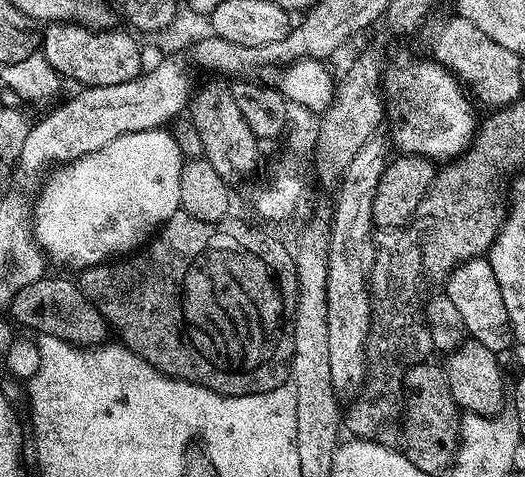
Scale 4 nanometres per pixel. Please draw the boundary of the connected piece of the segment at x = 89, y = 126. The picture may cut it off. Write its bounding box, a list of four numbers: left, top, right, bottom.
[17,56,191,180]

